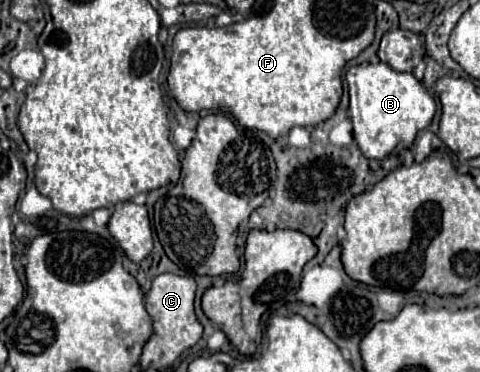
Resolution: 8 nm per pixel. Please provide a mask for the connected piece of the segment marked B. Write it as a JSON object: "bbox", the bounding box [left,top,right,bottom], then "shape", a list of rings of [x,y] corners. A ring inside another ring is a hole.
{"bbox":[346,62,436,160],"shape":[[[384,62],[348,68],[346,82],[350,90],[348,116],[352,120],[354,140],[366,158],[382,160],[400,142],[406,146],[412,144],[416,134],[424,130],[436,114],[436,102],[424,84],[410,72],[394,72]]]}

